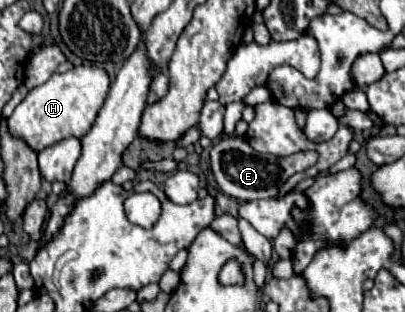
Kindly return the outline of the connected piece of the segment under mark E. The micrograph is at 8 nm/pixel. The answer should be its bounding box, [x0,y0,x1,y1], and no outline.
[211,137,317,201]

